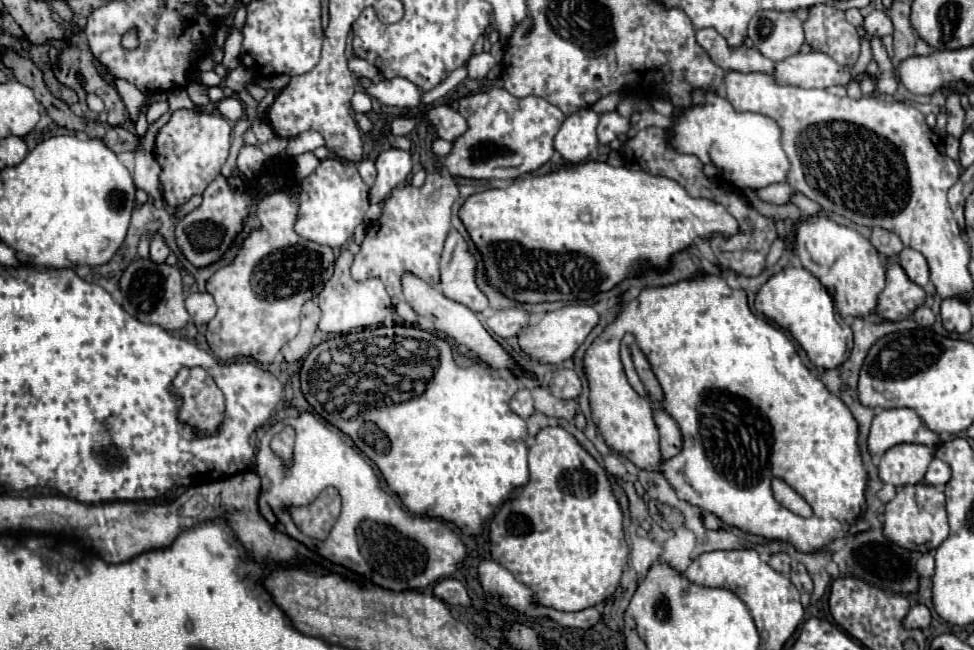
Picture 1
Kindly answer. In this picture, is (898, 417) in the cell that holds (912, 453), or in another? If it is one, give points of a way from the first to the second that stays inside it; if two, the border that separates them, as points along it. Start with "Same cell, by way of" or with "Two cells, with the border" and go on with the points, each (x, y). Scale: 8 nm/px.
Two cells, with the border (878, 459), (889, 448), (897, 444), (915, 443), (936, 447)

